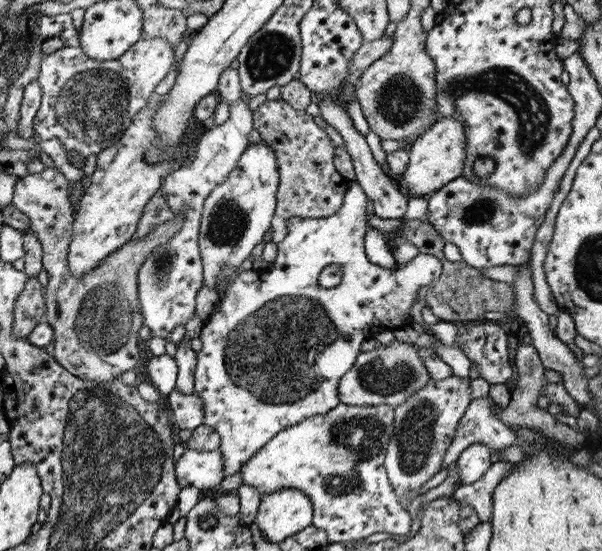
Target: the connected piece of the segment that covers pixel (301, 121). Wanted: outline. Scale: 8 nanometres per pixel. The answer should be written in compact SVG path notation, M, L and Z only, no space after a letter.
M281 96L267 100L253 112L253 128L276 154L279 172L277 205L271 222L272 239L279 243L287 234L287 220L293 216L302 218L326 218L336 214L342 206L348 181L334 167L335 148L326 132L306 111L292 108Z

